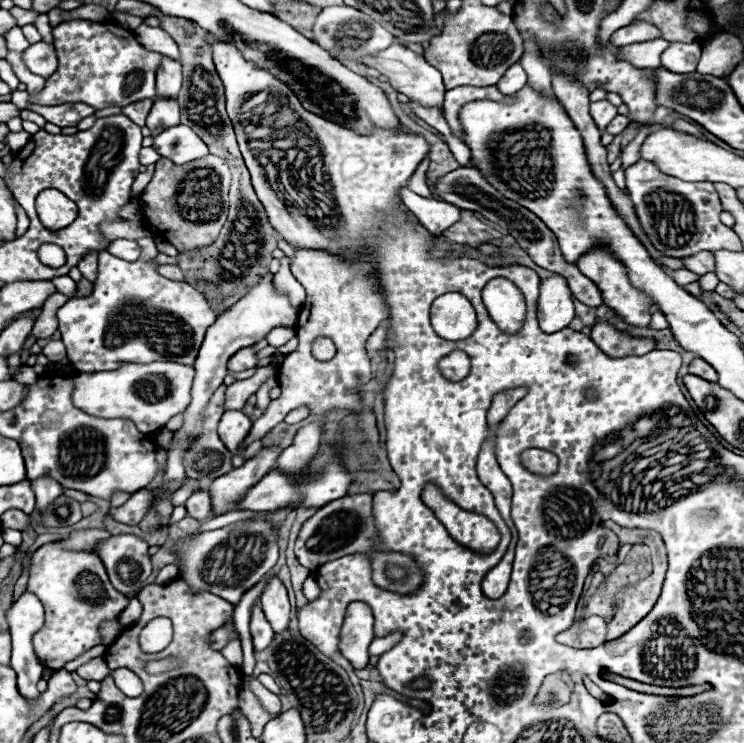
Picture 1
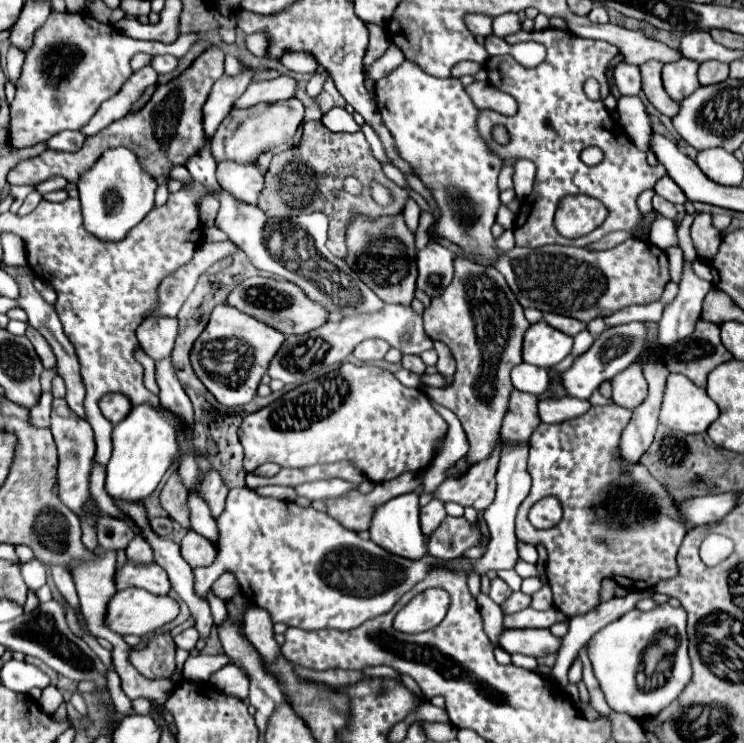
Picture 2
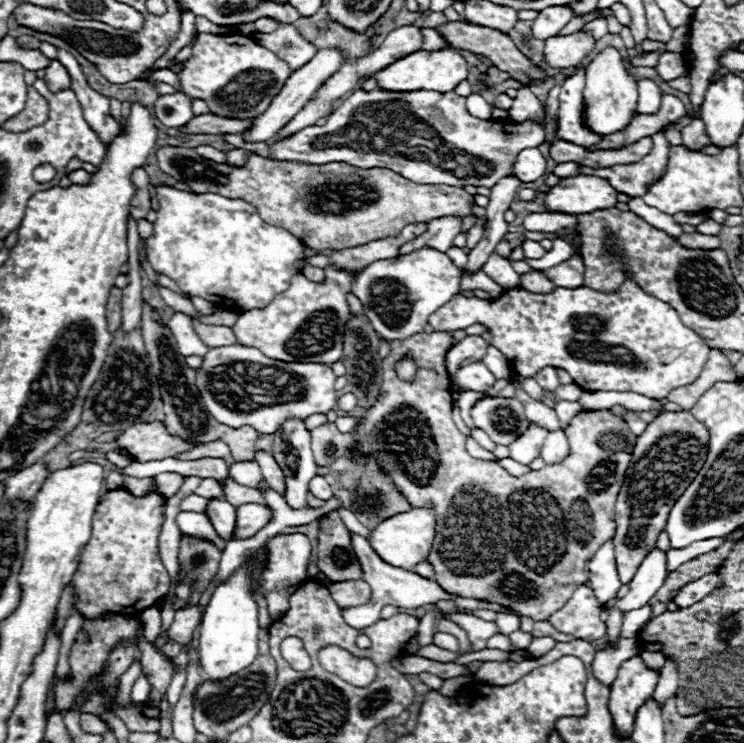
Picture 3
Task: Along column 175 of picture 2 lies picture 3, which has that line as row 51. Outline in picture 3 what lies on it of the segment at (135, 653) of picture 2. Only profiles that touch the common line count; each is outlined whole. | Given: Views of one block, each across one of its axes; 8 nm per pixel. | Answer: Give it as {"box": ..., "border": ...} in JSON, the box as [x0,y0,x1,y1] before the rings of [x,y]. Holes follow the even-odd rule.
{"box":[642,41,686,80],"border":[[[652,41],[651,46],[642,46],[645,52],[661,51],[658,60],[658,75],[662,80],[674,80],[686,72],[686,62],[682,54],[678,52],[668,52],[666,43]]]}

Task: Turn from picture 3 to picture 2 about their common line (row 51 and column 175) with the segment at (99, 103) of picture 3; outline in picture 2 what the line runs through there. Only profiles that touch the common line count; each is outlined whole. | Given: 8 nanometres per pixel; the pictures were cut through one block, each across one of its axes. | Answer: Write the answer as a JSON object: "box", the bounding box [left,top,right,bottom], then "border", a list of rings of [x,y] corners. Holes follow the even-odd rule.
{"box":[150,56,178,74],"border":[[[154,56],[150,64],[158,74],[164,74],[164,72],[172,72],[176,68],[178,60],[174,56]]]}

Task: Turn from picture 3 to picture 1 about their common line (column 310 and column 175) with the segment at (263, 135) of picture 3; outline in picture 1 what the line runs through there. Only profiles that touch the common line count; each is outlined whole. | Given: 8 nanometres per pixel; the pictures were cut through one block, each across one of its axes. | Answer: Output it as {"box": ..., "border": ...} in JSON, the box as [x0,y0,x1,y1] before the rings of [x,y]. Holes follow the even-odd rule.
{"box":[156,56,182,96],"border":[[[162,56],[156,70],[156,94],[158,96],[178,96],[182,84],[182,66],[178,60]]]}

